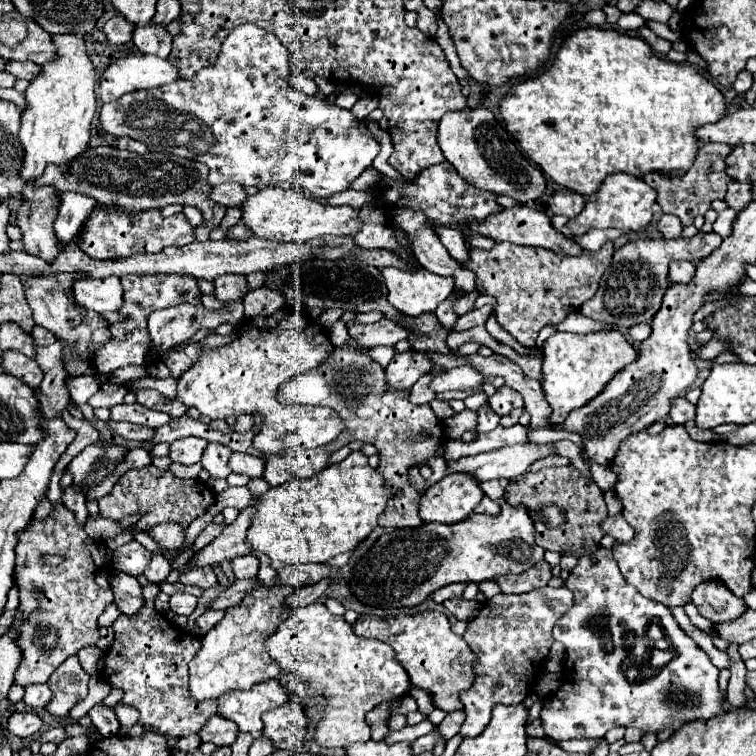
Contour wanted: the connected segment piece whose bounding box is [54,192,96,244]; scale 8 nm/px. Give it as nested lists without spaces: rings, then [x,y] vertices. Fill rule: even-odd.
[[[64,192],[60,198],[60,210],[58,218],[54,222],[54,230],[58,236],[64,238],[64,242],[72,242],[78,234],[82,222],[86,220],[86,214],[96,206],[94,198],[78,192]]]

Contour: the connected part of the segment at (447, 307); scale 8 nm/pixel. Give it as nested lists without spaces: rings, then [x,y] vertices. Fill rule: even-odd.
[[[452,292],[444,302],[440,302],[438,304],[438,308],[436,308],[436,316],[438,316],[438,320],[444,324],[444,326],[454,326],[454,322],[458,320],[458,316],[454,314],[454,302],[456,300],[460,300],[464,294],[460,294],[460,292]]]

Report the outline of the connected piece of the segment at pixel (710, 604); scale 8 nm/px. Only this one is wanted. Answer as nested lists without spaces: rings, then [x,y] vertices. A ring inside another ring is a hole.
[[[718,582],[696,586],[696,590],[692,592],[692,602],[696,604],[698,614],[713,623],[736,620],[746,612],[744,600],[730,594],[730,590],[726,590],[726,586]]]

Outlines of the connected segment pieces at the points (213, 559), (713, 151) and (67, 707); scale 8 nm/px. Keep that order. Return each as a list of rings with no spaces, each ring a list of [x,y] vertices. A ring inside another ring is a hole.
[[[248,506],[244,512],[240,512],[234,524],[226,526],[218,538],[214,538],[208,546],[204,546],[194,554],[192,564],[212,566],[212,564],[220,564],[222,560],[234,560],[238,556],[250,554],[252,546],[246,540],[246,530],[250,526],[252,516],[254,516],[254,506]]]
[[[702,144],[696,154],[694,166],[686,174],[666,176],[658,172],[648,172],[644,176],[644,182],[656,190],[658,204],[666,214],[676,214],[682,220],[682,226],[690,226],[694,222],[694,216],[706,214],[714,200],[724,200],[726,188],[732,182],[732,178],[724,172],[724,160],[730,154],[730,150],[730,146],[722,144]]]
[[[70,656],[62,666],[50,676],[48,686],[54,692],[50,708],[46,708],[52,716],[66,716],[84,696],[88,694],[90,676],[82,670],[78,656]]]

